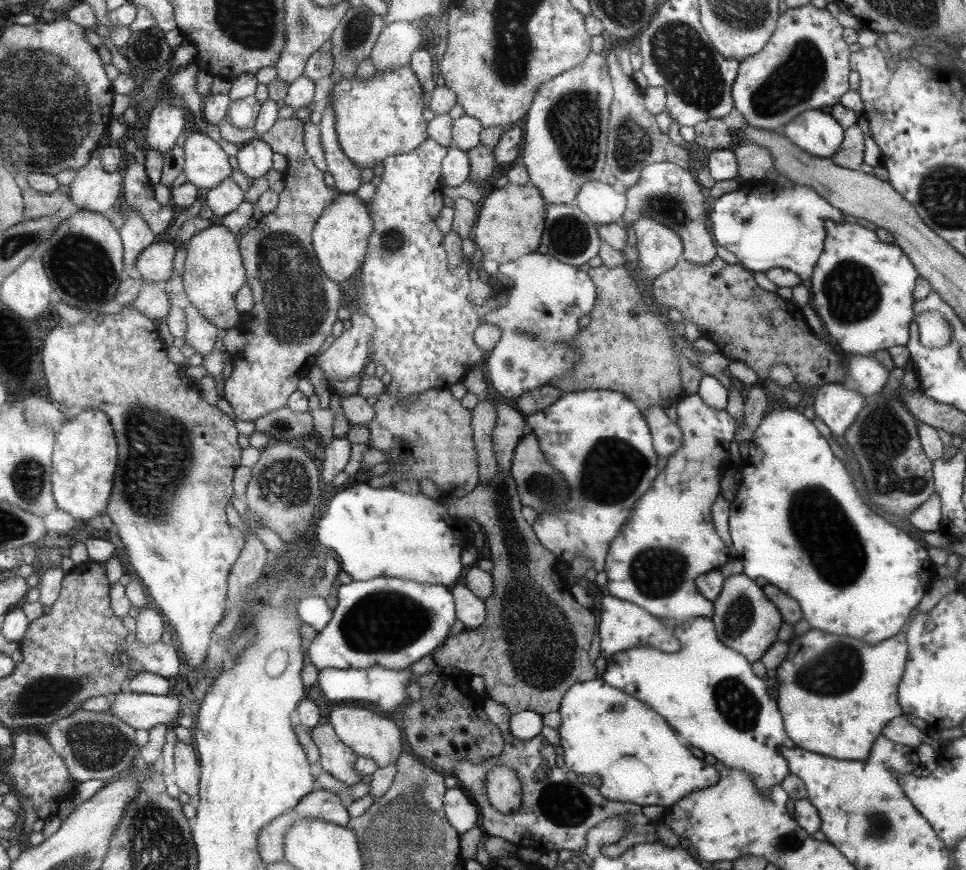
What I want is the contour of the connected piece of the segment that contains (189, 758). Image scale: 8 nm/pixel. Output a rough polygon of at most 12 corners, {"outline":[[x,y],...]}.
{"outline":[[177,741],[176,784],[196,808],[200,770],[195,750]]}

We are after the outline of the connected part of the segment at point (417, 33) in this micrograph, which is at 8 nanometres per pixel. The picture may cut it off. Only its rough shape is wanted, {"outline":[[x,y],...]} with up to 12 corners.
{"outline":[[422,20],[383,26],[375,72],[397,70],[421,46]]}

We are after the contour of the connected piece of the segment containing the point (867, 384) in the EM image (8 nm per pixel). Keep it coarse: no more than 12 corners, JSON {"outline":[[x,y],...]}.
{"outline":[[869,355],[853,356],[849,386],[866,398],[879,392],[889,376]]}

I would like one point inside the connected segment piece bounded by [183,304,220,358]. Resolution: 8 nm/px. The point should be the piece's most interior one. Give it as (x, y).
(201, 334)

